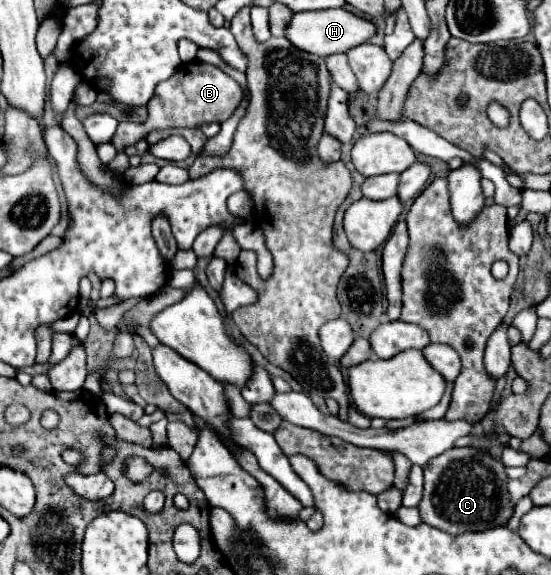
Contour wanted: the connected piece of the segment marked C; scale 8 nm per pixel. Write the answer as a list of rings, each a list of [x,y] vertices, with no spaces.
[[[452,448],[424,466],[424,496],[418,506],[422,522],[448,534],[506,526],[514,514],[502,460],[482,448]]]

